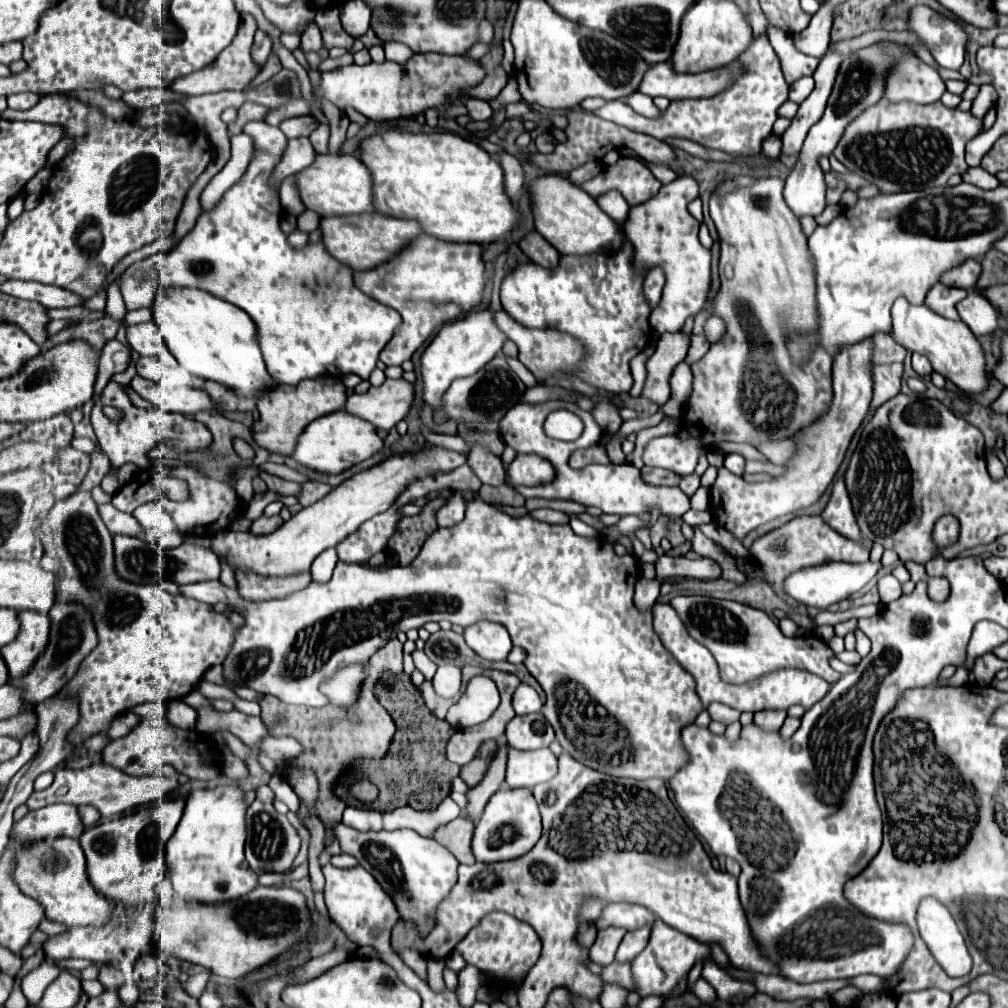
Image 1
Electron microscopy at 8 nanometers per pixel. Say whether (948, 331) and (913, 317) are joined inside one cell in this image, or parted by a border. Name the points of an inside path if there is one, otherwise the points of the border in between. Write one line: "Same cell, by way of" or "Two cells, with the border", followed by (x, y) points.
Same cell, by way of (931, 321)

